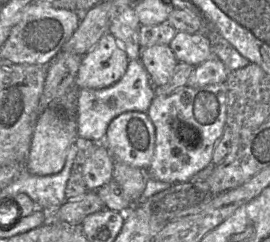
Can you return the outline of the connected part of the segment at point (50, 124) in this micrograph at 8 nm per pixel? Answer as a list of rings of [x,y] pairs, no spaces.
[[[56,108],[43,111],[36,122],[26,169],[30,174],[57,174],[64,166],[69,147],[75,143],[77,122],[63,116]]]

